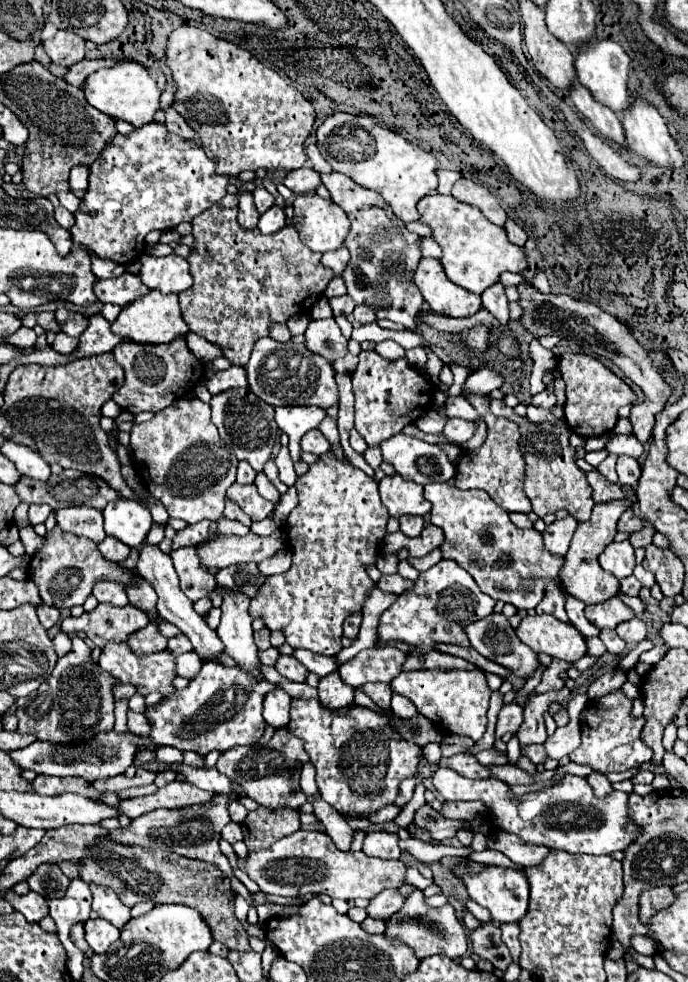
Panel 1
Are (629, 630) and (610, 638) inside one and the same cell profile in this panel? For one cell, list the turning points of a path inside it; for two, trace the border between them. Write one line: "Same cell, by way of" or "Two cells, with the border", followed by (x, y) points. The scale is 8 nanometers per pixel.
Two cells, with the border (616, 630), (616, 633), (627, 643), (628, 648)

